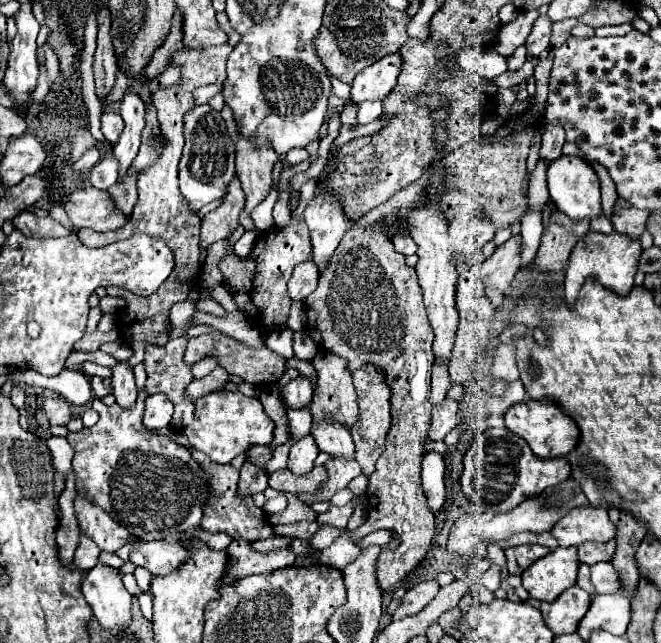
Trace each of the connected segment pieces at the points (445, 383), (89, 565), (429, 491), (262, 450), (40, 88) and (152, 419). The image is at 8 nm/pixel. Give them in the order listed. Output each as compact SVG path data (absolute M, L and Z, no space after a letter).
M434 360L432 366L432 382L430 382L430 400L432 404L438 404L444 400L446 390L452 386L452 380L448 376L448 364L442 364L442 360Z
M80 536L80 546L76 550L76 558L74 558L74 568L72 570L80 570L80 572L88 572L94 568L94 564L98 562L98 546L92 544L90 538Z
M436 452L424 454L422 460L422 488L428 498L428 506L432 512L440 510L446 500L446 488L444 488L444 460Z
M252 446L248 450L248 460L254 462L256 466L260 466L260 468L264 468L264 464L268 462L270 456L272 456L272 450L268 446Z
M40 66L40 78L38 78L38 86L36 86L34 94L32 94L32 102L34 102L34 104L42 104L42 102L44 102L44 98L46 98L46 94L48 94L46 68L44 68L44 66Z
M152 394L146 398L146 412L144 412L144 426L148 430L160 430L170 424L174 404L164 394Z

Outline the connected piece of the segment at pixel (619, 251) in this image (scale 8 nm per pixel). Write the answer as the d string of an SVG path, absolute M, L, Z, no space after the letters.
M588 232L586 236L582 236L582 240L576 244L576 248L572 250L572 256L568 260L568 268L566 268L566 276L564 276L564 294L566 300L572 304L584 284L584 280L588 276L596 278L604 288L616 292L616 294L628 294L634 286L634 274L638 270L638 260L640 260L642 248L640 248L640 240L634 240L626 234L620 232L612 232L612 234L600 234L600 232Z

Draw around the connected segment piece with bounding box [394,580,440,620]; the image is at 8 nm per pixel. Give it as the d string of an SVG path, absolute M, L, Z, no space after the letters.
M426 580L426 582L420 582L420 584L408 588L404 598L402 598L402 604L394 612L396 620L410 616L410 614L418 614L438 594L438 588L440 586L438 586L436 580Z

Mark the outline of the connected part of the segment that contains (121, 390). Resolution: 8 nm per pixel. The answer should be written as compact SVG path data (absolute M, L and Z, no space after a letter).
M118 362L112 366L112 388L116 402L122 408L130 408L136 402L136 382L134 382L134 372L128 362Z

